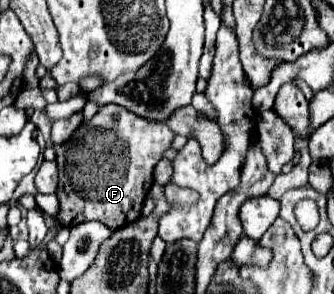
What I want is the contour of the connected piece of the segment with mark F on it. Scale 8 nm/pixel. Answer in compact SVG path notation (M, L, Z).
M105 104L101 110L89 120L87 124L81 124L73 138L69 142L63 142L61 146L55 146L55 162L59 168L59 214L57 222L61 226L73 228L87 220L99 220L111 230L119 230L125 224L135 222L141 216L141 206L147 196L147 192L153 186L153 168L163 158L163 152L171 148L173 142L173 130L169 130L167 124L161 122L145 122L145 118L139 118L137 114L131 114L129 110L123 110L121 106Z

